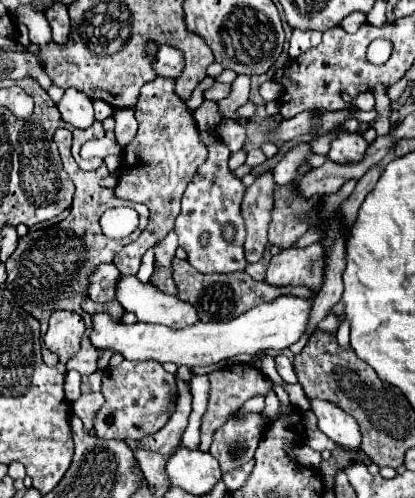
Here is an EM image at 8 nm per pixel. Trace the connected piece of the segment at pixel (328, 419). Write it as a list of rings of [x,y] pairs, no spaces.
[[[319,398],[311,400],[311,410],[317,416],[317,428],[333,442],[345,448],[359,448],[361,434],[353,416],[349,416],[345,410],[339,410],[339,406]]]

